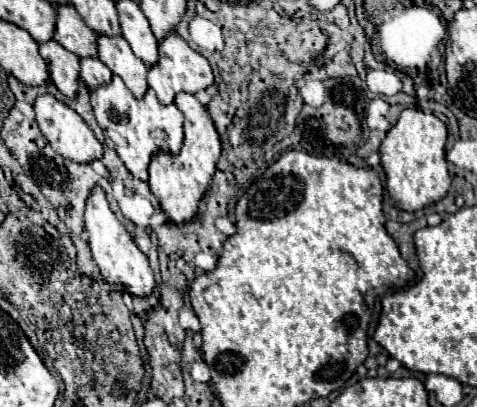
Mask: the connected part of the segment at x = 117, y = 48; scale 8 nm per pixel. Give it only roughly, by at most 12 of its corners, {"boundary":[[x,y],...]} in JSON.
{"boundary":[[100,36],[98,58],[136,98],[148,68],[122,36]]}

